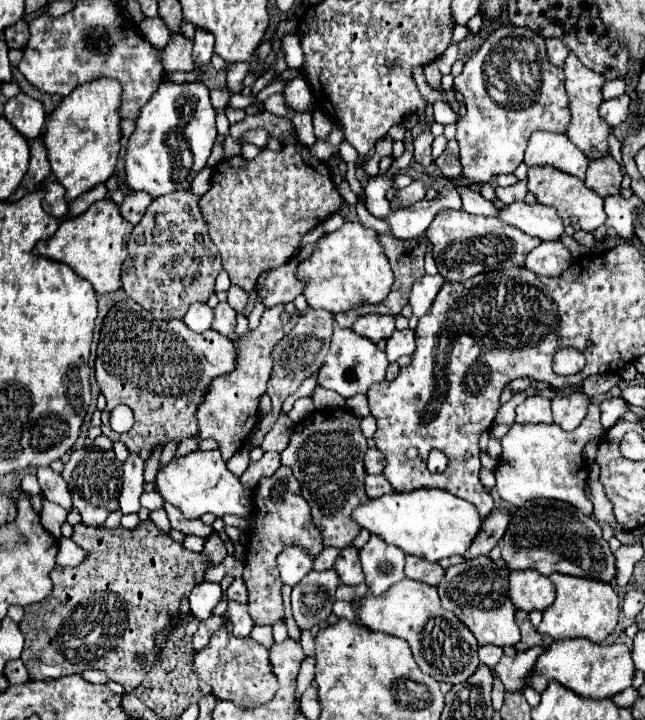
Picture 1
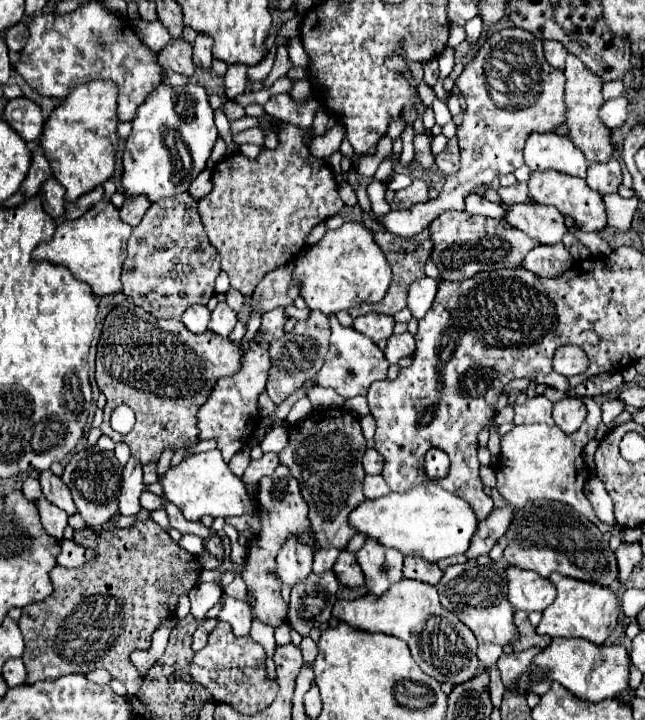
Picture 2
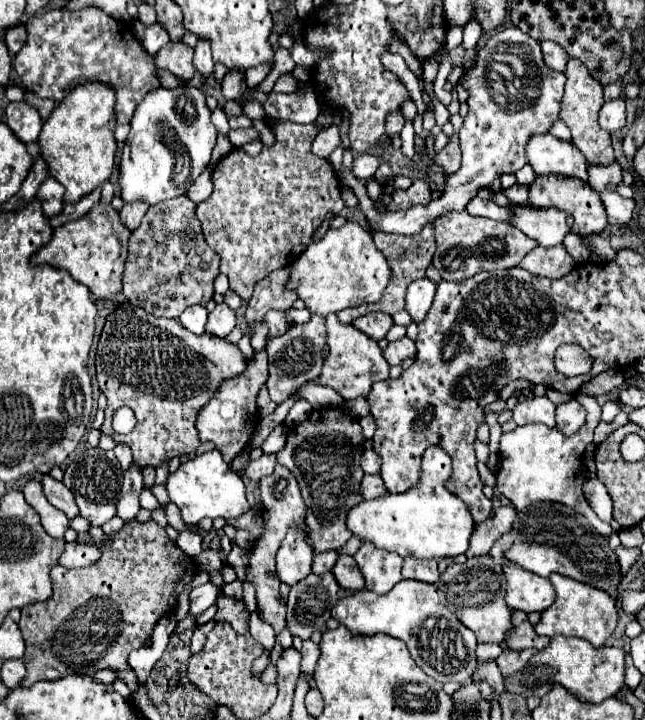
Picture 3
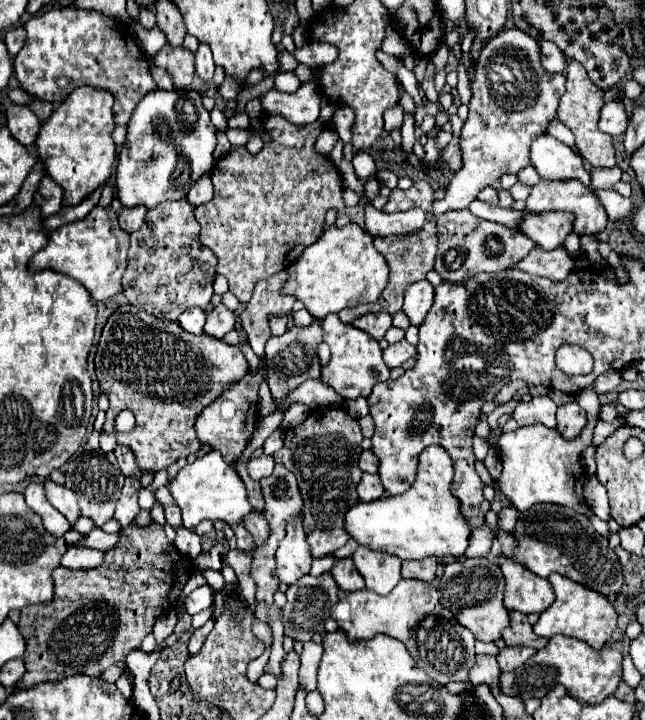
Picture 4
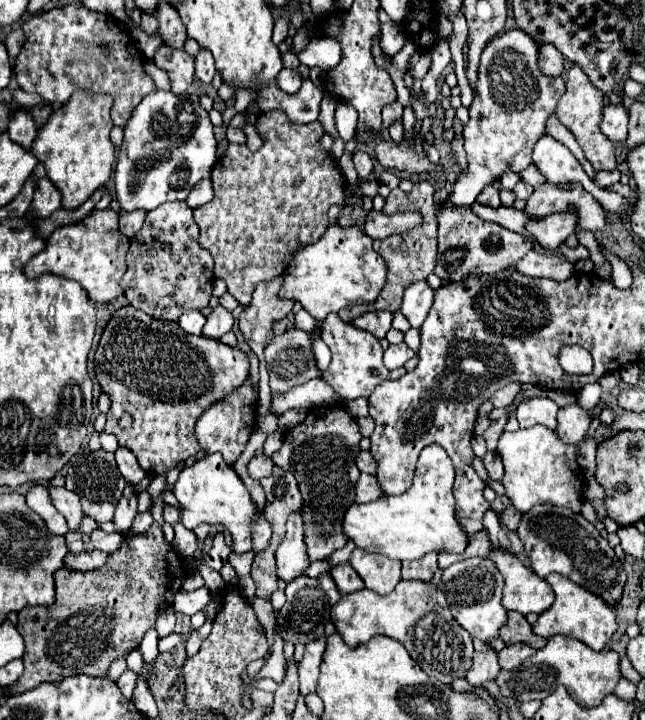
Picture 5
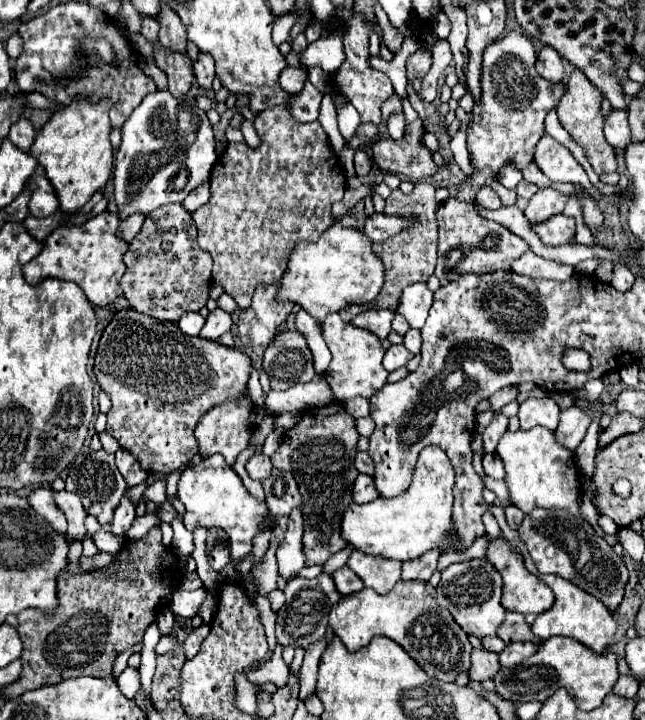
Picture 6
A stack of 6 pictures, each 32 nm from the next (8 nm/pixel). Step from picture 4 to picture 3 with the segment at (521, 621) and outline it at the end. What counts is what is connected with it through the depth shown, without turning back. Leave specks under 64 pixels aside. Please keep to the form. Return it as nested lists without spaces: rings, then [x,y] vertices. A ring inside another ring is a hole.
[[[514,610],[512,612],[512,624],[514,624],[514,630],[512,630],[512,636],[508,636],[508,648],[512,650],[524,650],[524,648],[546,648],[550,638],[546,636],[538,636],[534,632],[534,626],[528,622],[528,616],[520,610]]]

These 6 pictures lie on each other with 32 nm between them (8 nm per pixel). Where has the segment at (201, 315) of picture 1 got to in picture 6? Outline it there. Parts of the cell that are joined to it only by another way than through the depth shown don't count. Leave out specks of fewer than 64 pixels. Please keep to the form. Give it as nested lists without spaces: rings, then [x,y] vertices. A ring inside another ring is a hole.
[[[184,312],[180,322],[178,322],[178,326],[180,326],[180,330],[184,334],[196,336],[196,334],[200,334],[200,330],[204,326],[204,318],[200,316],[200,312]]]

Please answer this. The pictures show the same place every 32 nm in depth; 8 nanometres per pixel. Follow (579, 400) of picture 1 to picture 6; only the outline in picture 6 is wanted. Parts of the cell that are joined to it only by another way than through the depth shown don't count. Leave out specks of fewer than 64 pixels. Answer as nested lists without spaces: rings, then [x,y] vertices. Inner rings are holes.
[[[570,406],[570,408],[562,410],[560,412],[560,424],[554,432],[556,440],[560,444],[564,444],[566,448],[576,450],[578,444],[582,442],[582,438],[586,436],[590,422],[592,422],[592,416],[578,406]]]

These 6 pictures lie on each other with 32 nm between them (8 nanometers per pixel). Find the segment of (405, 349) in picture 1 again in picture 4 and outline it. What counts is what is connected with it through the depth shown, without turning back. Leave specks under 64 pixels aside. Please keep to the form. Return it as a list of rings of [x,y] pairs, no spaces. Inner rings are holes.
[[[406,338],[396,342],[396,344],[390,344],[384,350],[384,362],[388,364],[388,368],[402,366],[408,358],[414,358],[414,356],[416,356],[416,346],[412,346]]]

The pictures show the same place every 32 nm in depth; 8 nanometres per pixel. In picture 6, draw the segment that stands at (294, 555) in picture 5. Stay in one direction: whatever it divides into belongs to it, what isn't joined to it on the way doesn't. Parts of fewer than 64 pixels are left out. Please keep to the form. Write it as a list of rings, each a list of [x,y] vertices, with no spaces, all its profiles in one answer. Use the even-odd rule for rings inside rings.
[[[296,508],[290,518],[288,518],[288,530],[286,538],[278,546],[276,558],[278,558],[278,572],[282,578],[294,578],[298,570],[306,566],[306,556],[304,556],[304,544],[302,544],[302,510]]]

